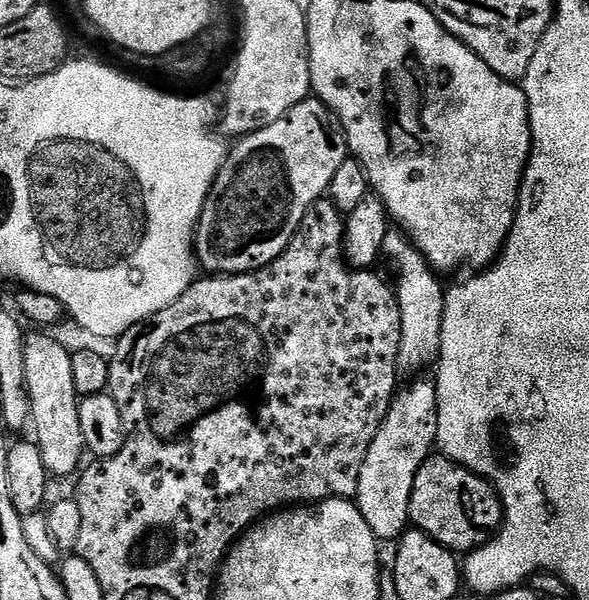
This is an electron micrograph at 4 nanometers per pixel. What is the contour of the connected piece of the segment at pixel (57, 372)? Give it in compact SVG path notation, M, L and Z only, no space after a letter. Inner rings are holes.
M29 332L25 335L23 348L23 364L27 367L25 391L29 393L29 413L31 415L31 430L34 430L35 441L43 456L45 469L54 479L65 478L68 474L76 475L82 469L81 457L86 457L87 451L83 440L83 427L79 424L79 395L75 388L75 375L71 372L73 355L70 347L65 347L57 338L52 338L49 332Z

